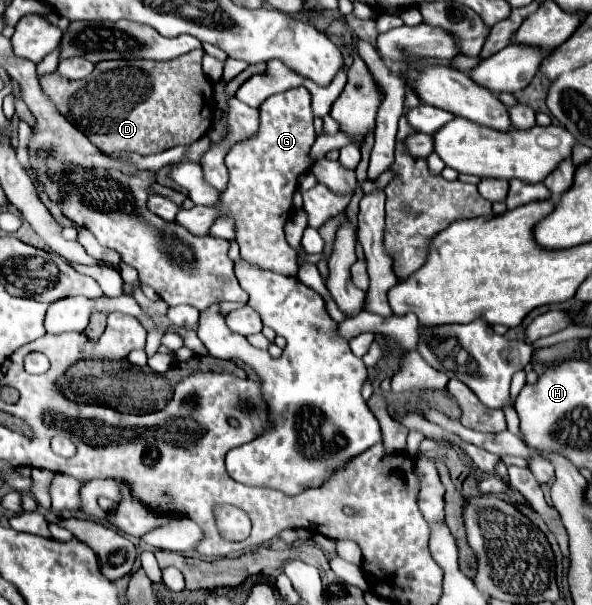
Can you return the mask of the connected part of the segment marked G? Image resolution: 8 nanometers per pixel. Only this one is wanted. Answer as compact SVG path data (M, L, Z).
M292 87L284 93L270 95L260 107L260 127L258 131L232 145L228 155L226 155L226 167L230 173L230 181L226 189L220 195L220 205L226 207L234 221L236 221L236 241L240 245L240 255L244 261L254 263L256 267L262 267L264 271L274 271L280 275L296 277L298 265L296 265L296 251L288 245L284 237L284 223L290 217L292 209L292 195L298 189L298 175L308 171L312 167L310 163L310 147L316 141L316 131L314 131L314 113L310 107L310 91L306 87Z

